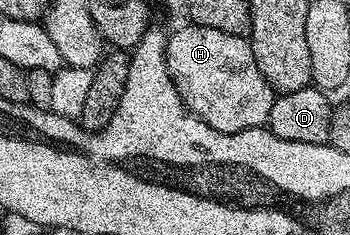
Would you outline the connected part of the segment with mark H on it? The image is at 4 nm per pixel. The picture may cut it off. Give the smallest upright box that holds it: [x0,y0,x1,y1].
[165,23,275,132]

